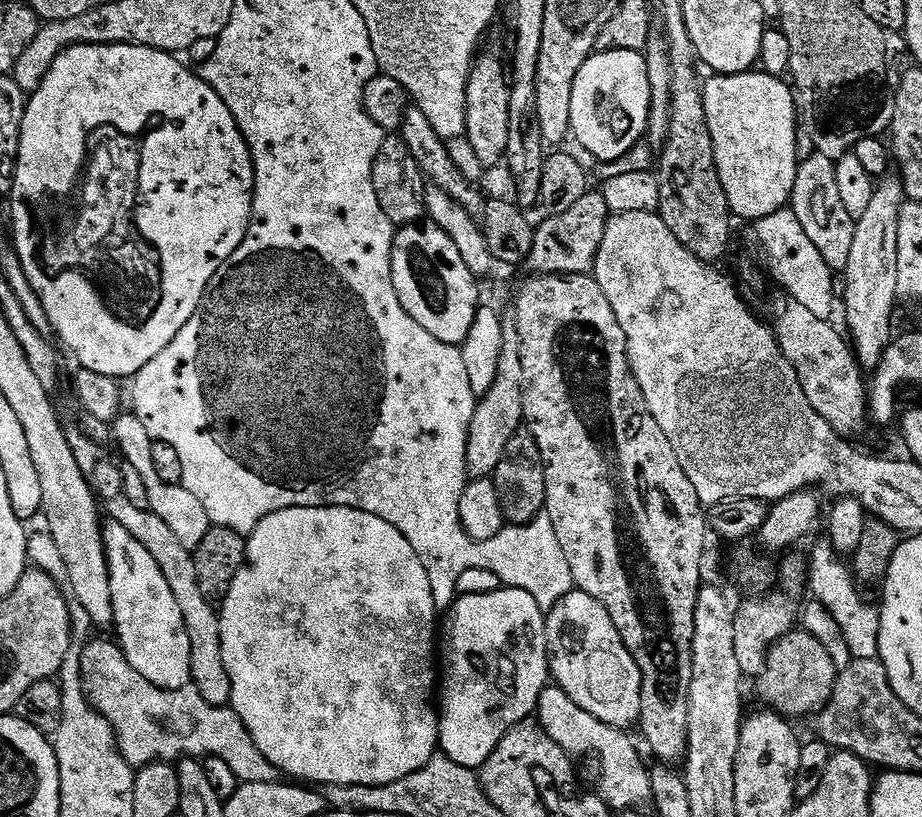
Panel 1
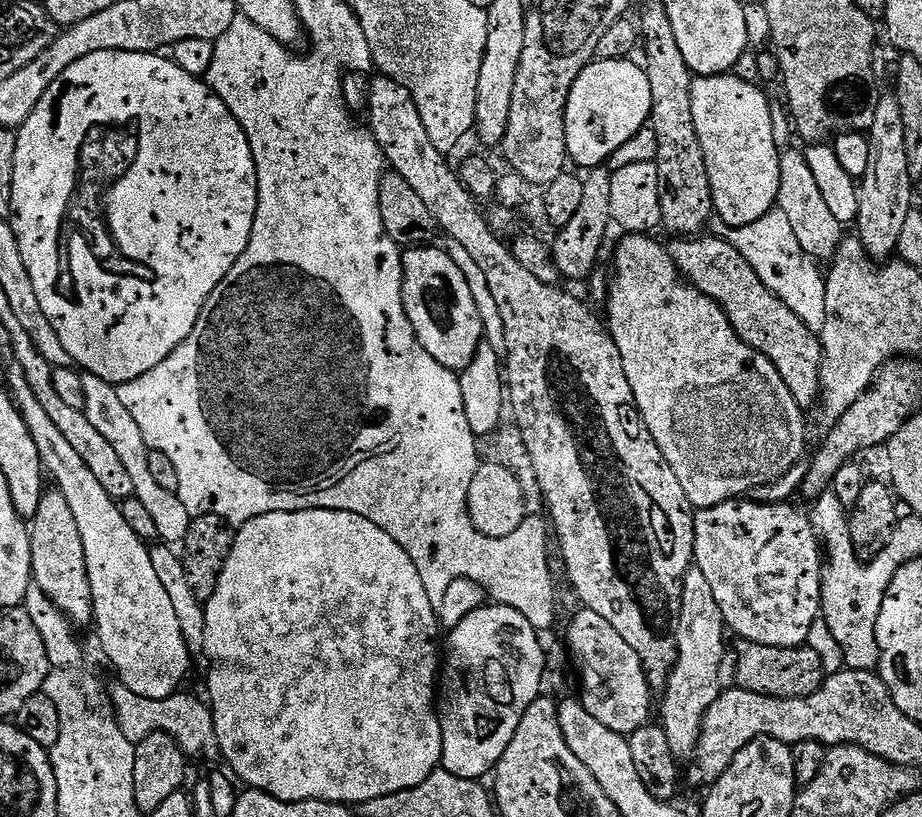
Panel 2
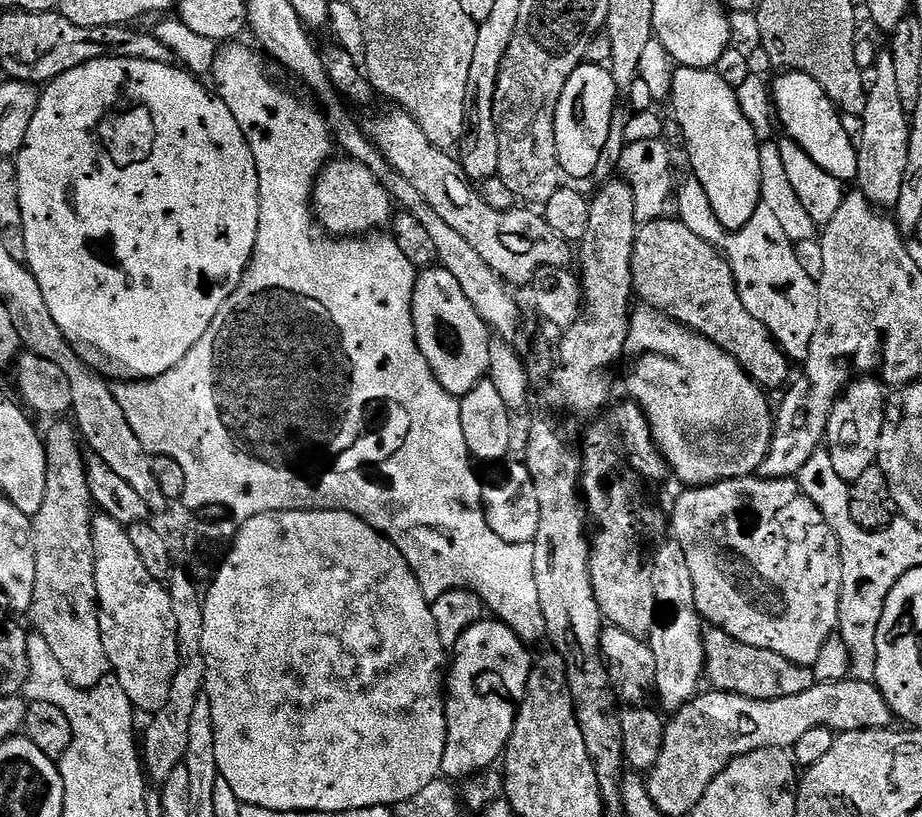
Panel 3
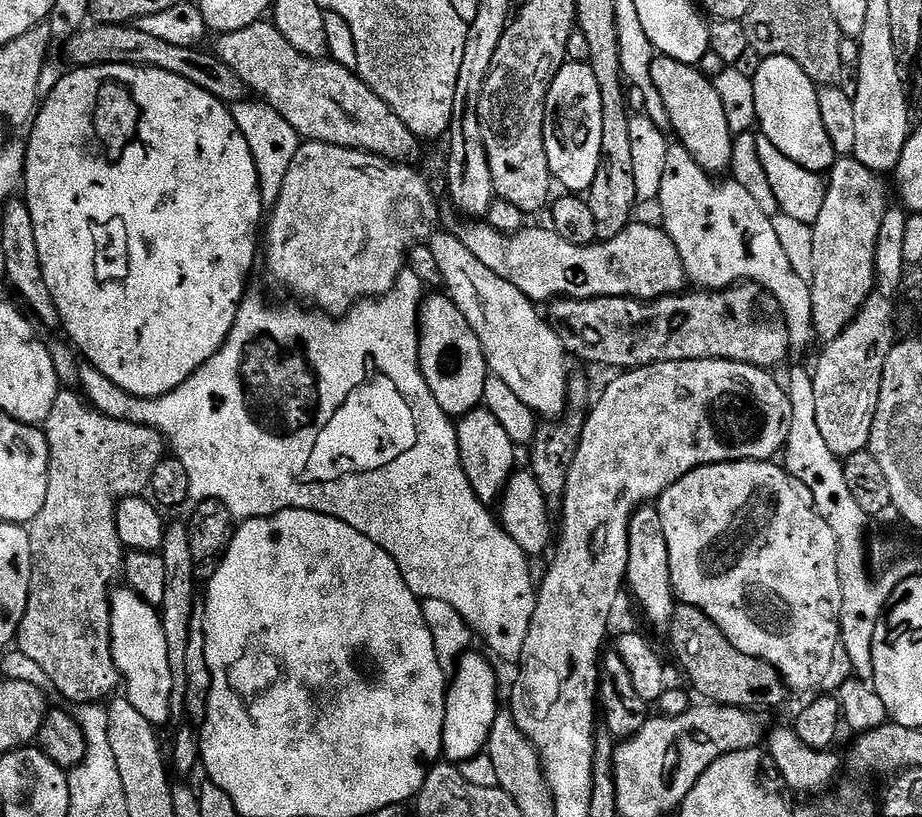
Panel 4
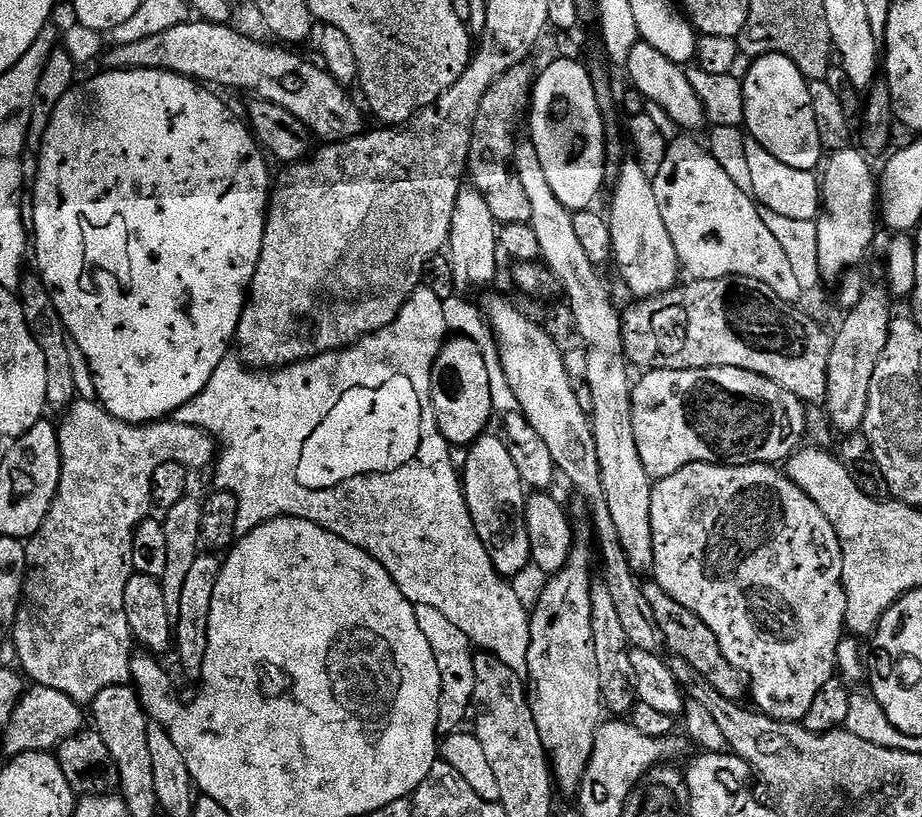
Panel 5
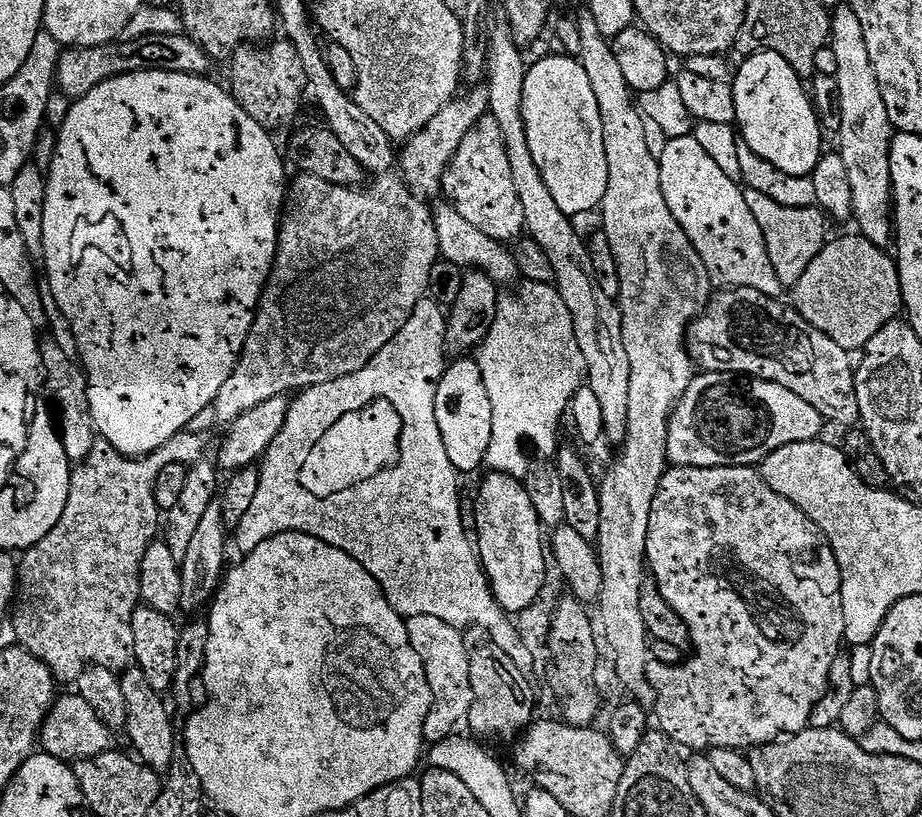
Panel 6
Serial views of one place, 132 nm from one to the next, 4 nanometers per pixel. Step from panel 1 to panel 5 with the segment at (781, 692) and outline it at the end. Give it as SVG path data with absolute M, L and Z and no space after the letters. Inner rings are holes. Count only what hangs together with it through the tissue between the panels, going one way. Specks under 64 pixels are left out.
M648 582L643 589L646 602L650 602L650 610L654 610L654 618L664 635L667 651L678 658L686 658L686 662L690 662L690 666L694 666L694 670L698 670L698 674L702 674L702 678L706 678L706 682L710 682L710 686L714 686L714 690L718 690L726 699L743 701L743 696L744 699L746 696L746 677L728 661L714 638L714 630L710 630L710 626L706 626L706 622L702 622L694 610L686 610L682 602L674 602L674 598L670 598L662 586Z

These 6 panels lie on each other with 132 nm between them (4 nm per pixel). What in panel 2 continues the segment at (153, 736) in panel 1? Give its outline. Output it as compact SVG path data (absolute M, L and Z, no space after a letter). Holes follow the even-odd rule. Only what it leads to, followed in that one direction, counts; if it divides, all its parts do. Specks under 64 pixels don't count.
M119 682L113 683L110 689L118 726L122 726L122 734L126 734L126 738L130 738L132 744L140 744L155 732L165 732L174 737L180 749L189 758L195 758L217 747L212 709L203 699L195 700L194 697L183 694L167 696L161 700L142 698Z

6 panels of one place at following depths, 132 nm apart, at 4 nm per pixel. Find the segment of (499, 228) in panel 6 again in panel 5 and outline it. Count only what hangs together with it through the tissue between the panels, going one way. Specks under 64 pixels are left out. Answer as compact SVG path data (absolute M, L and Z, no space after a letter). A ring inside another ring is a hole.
M525 62L506 70L486 90L486 98L482 98L482 106L478 106L478 118L474 122L470 154L468 155L468 171L471 187L476 188L490 206L490 214L494 214L497 225L527 224L530 221L530 198L526 198L526 190L522 190L522 182L518 182L516 170L512 166L514 150L518 143L516 136L516 119L527 113L530 108L530 97L534 83L534 71L531 63Z

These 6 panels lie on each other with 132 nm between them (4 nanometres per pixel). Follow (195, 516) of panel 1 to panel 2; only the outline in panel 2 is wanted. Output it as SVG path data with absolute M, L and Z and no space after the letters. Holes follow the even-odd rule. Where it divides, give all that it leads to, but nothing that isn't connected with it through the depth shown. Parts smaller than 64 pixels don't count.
M82 375L84 386L84 407L82 411L88 415L106 442L114 446L118 453L118 458L126 465L126 470L130 473L130 478L134 482L135 497L140 499L146 506L147 512L154 518L155 525L158 526L158 537L163 543L169 546L179 545L185 538L192 525L193 516L188 513L186 506L182 506L180 497L170 490L162 490L158 482L154 482L154 474L150 474L150 462L148 453L150 451L148 443L142 438L142 430L138 428L138 422L130 416L130 410L122 406L122 398L118 398L116 388L108 384L97 376Z

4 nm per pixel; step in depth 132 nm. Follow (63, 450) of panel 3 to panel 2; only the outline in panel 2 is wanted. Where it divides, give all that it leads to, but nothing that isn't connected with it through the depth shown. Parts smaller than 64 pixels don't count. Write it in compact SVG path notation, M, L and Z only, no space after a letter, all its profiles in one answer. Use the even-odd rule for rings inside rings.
M47 489L38 504L38 510L30 518L30 550L32 551L32 579L35 585L52 600L73 625L91 625L92 591L86 570L86 554L82 546L82 534L78 534L78 522L74 522L74 510L70 510L60 489Z

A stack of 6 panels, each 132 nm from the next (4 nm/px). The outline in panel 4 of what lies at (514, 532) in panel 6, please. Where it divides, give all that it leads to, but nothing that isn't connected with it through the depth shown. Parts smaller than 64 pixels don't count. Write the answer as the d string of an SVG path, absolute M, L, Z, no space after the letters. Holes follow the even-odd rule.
M486 407L475 408L473 412L459 417L456 424L456 437L462 470L466 470L466 478L470 478L470 486L474 486L474 494L483 504L495 505L504 494L504 487L512 477L516 464L518 445L506 434L506 430L490 414Z

